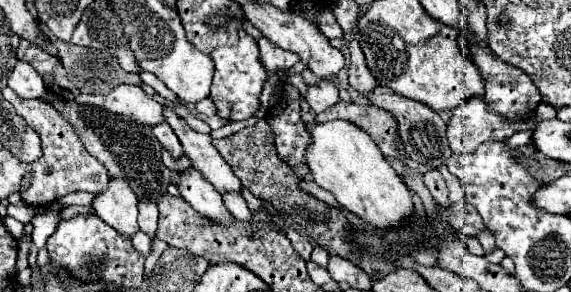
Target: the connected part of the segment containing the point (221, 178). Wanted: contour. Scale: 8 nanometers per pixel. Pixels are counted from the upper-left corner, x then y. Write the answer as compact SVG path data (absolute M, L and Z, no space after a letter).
M170 108L164 110L164 116L166 116L166 122L172 126L172 130L176 132L178 140L182 142L184 156L190 158L192 168L196 172L200 172L220 194L226 194L226 192L238 192L240 194L242 182L240 182L240 178L236 178L236 174L224 162L224 158L220 158L218 150L212 146L210 134L194 132Z

